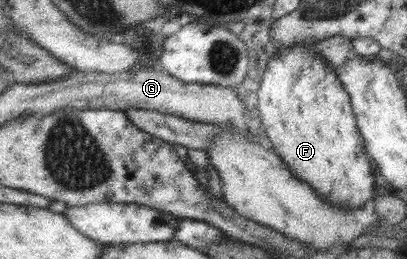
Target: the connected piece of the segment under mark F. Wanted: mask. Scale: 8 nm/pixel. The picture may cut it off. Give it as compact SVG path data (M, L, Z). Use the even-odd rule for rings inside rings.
M313 41L313 44L293 44L289 49L281 49L279 54L275 58L269 60L270 64L267 68L267 73L263 82L261 82L261 88L259 93L259 120L264 128L264 135L270 140L272 144L273 151L278 154L279 157L283 159L289 166L289 169L298 177L301 181L312 185L315 191L321 197L324 197L325 201L329 203L334 203L339 207L344 207L345 209L353 209L354 207L366 207L370 201L375 198L375 177L373 177L373 171L371 171L371 161L369 161L370 155L367 155L365 151L366 141L363 139L362 133L359 131L358 118L354 114L354 106L352 105L351 95L347 90L341 80L339 80L338 74L335 73L333 68L329 67L327 60L315 52L315 45L320 41Z

